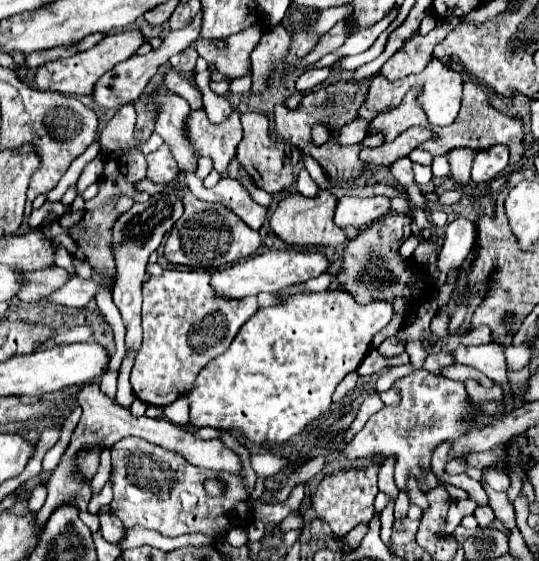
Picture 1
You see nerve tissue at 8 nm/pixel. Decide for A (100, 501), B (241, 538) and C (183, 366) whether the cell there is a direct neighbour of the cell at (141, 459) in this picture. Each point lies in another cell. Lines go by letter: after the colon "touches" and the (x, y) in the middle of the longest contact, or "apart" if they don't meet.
A: touches (112, 492)
B: touches (233, 526)
C: apart

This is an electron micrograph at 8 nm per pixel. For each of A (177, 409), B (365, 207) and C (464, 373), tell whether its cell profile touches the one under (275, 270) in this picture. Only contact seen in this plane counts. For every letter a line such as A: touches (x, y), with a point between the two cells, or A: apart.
A: apart
B: apart
C: apart

